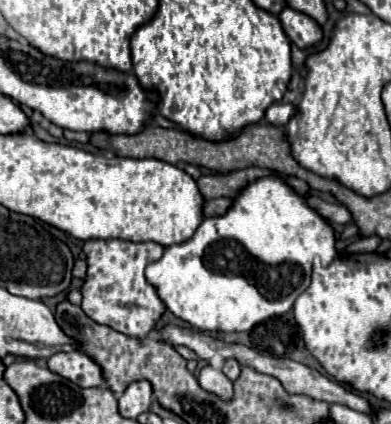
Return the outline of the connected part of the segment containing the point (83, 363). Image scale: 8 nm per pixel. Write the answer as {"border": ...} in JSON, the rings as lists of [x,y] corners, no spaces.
{"border":[[[82,351],[56,353],[48,359],[48,369],[64,379],[70,379],[78,387],[100,387],[104,383],[102,367]]]}

